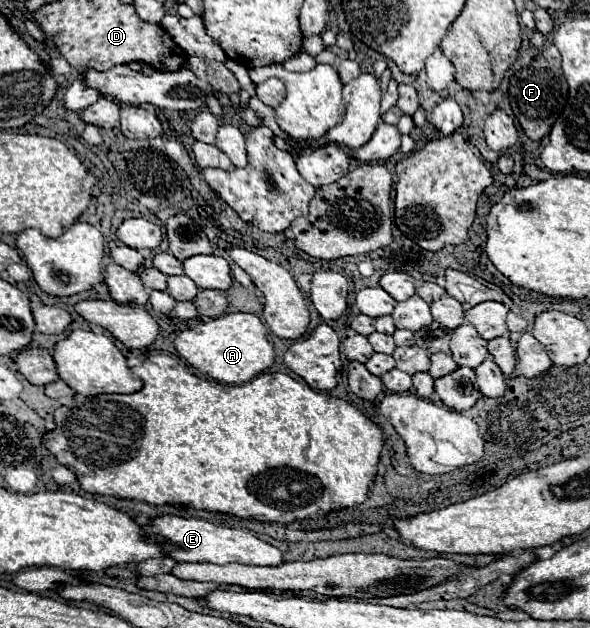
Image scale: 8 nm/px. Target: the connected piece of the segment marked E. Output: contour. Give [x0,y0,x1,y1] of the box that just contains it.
[144,515,282,565]

